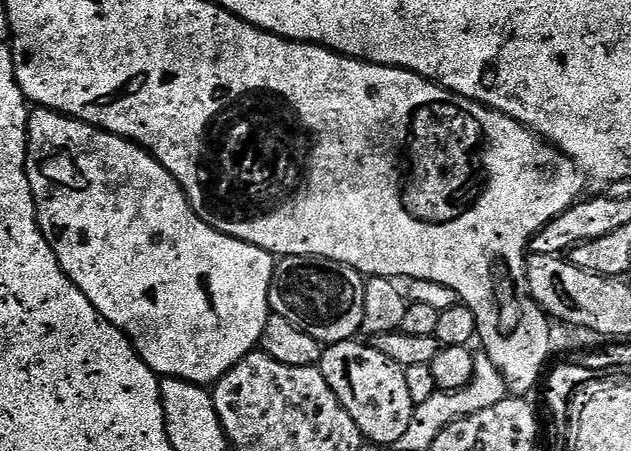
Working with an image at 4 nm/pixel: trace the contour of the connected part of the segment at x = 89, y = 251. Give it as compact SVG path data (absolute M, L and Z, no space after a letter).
M36 107L27 118L27 177L35 199L35 216L39 219L39 228L57 254L61 270L79 287L81 294L93 302L93 306L106 320L113 322L113 326L120 328L130 338L137 354L155 371L156 376L214 386L233 366L237 366L237 362L260 347L265 322L271 312L267 299L276 257L249 242L221 234L210 223L206 224L208 221L195 213L173 174L169 174L169 170L165 170L165 166L161 166L161 162L154 160L139 144L84 120L74 120L72 116L61 116L48 108Z

